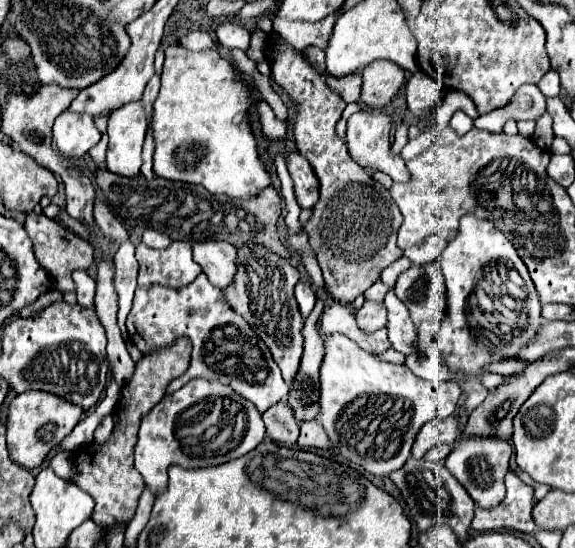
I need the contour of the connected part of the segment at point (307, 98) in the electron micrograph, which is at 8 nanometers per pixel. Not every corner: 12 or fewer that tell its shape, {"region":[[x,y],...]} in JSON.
{"region":[[284,39],[274,81],[320,181],[304,225],[326,287],[352,303],[402,257],[390,191],[350,157],[346,103]]}

